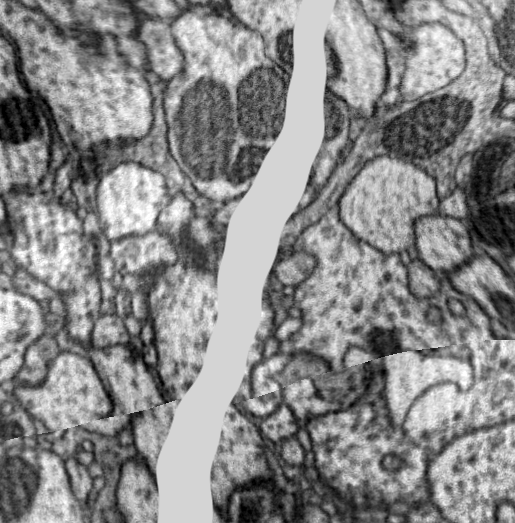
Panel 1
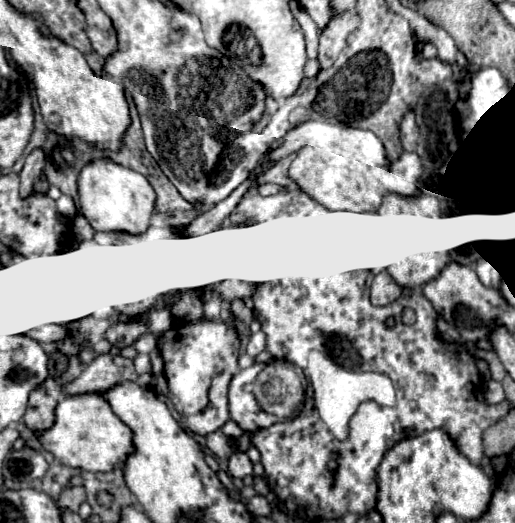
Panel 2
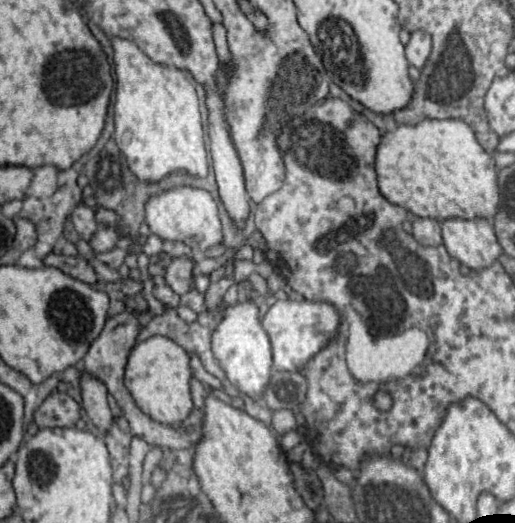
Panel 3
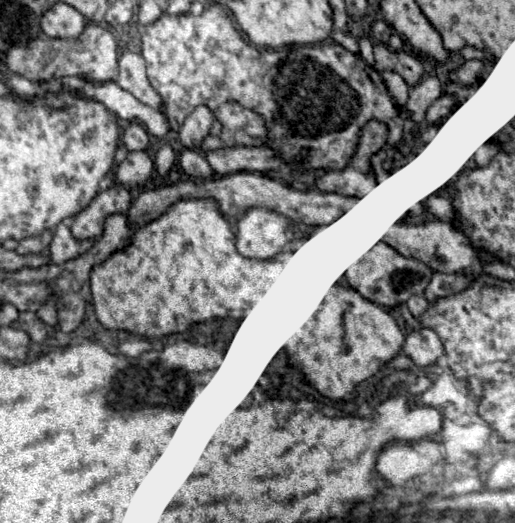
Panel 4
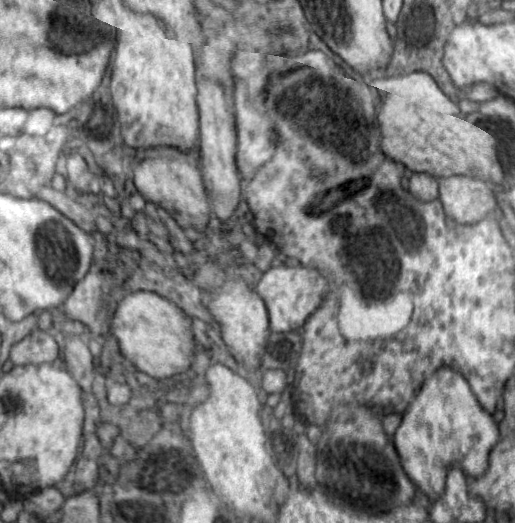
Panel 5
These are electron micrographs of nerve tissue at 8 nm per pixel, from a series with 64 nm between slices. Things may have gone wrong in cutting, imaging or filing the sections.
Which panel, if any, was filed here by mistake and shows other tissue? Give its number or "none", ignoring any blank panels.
4

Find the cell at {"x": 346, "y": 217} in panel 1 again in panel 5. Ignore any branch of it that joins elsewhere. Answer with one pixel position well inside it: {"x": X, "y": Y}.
{"x": 434, "y": 129}

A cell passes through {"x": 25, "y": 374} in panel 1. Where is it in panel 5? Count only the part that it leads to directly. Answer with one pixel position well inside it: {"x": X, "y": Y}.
{"x": 79, "y": 362}

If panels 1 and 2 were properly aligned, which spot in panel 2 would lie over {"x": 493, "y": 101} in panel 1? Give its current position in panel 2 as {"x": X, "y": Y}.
{"x": 406, "y": 47}

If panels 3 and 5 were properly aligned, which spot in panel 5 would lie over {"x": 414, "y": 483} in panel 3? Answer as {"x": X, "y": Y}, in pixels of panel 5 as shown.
{"x": 382, "y": 448}

